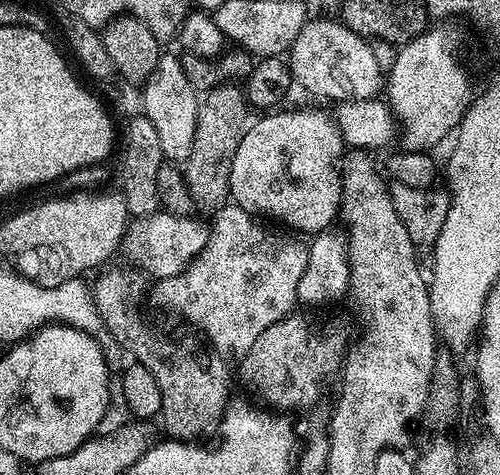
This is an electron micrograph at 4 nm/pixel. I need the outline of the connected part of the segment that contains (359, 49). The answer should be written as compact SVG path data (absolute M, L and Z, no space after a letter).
M306 19L287 53L287 63L293 79L317 96L326 96L332 102L360 102L374 99L383 88L383 65L377 61L374 45L366 37L353 32L340 19Z

